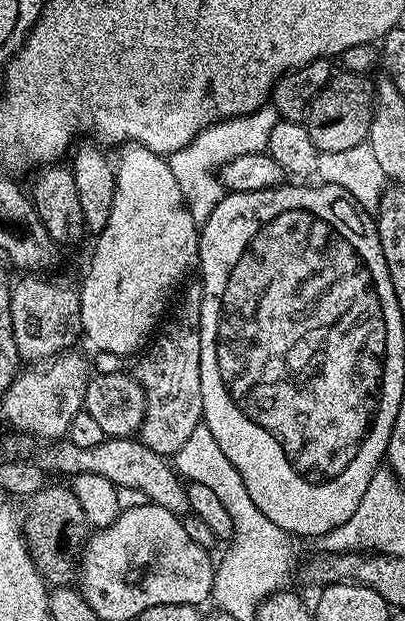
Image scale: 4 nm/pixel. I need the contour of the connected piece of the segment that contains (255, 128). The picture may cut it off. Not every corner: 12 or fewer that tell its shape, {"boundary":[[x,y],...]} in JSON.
{"boundary":[[261,106],[222,119],[167,159],[196,225],[225,192],[219,168],[266,151],[280,121]]}

